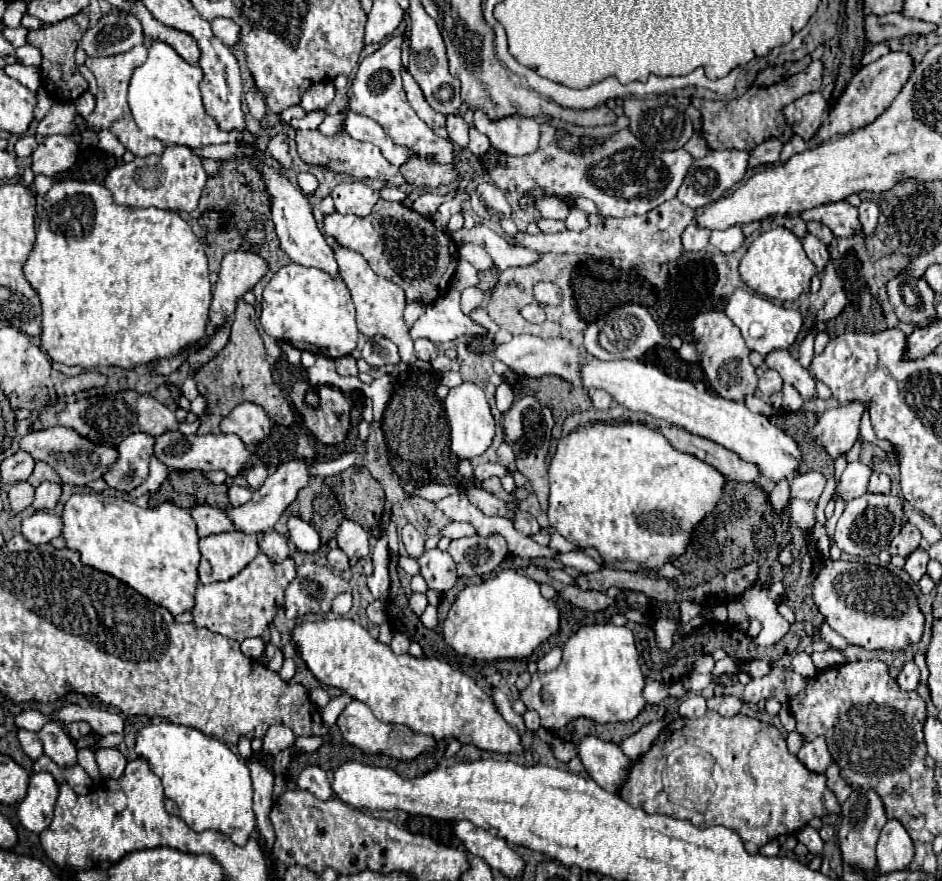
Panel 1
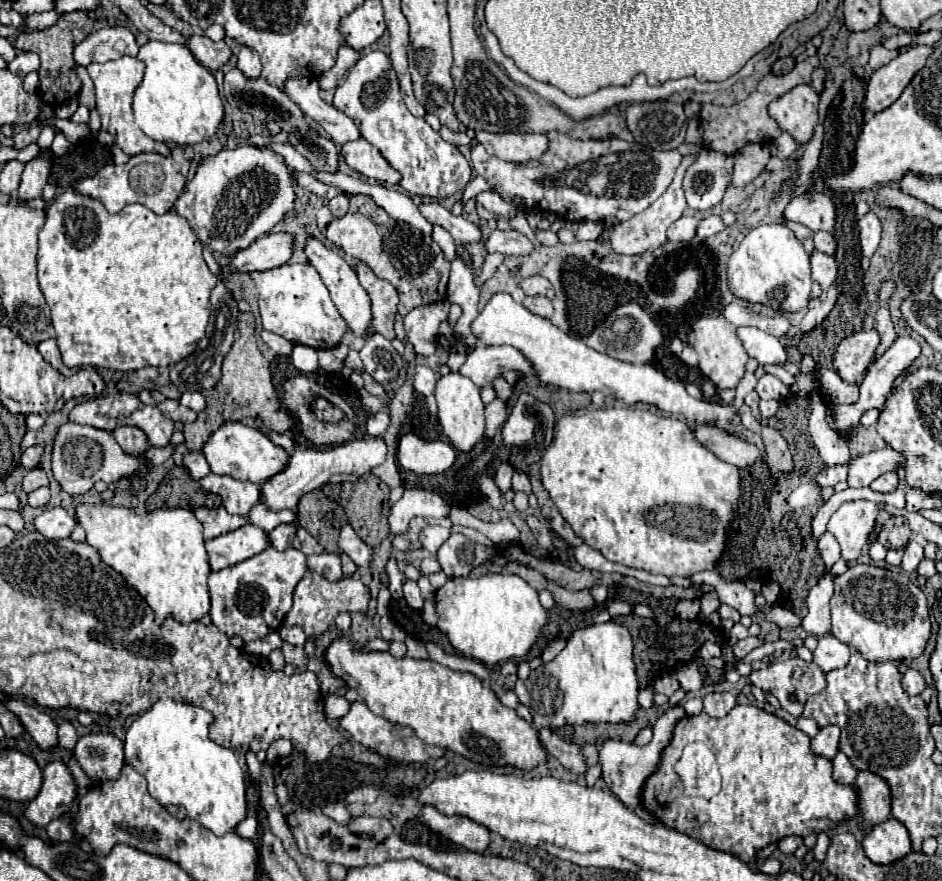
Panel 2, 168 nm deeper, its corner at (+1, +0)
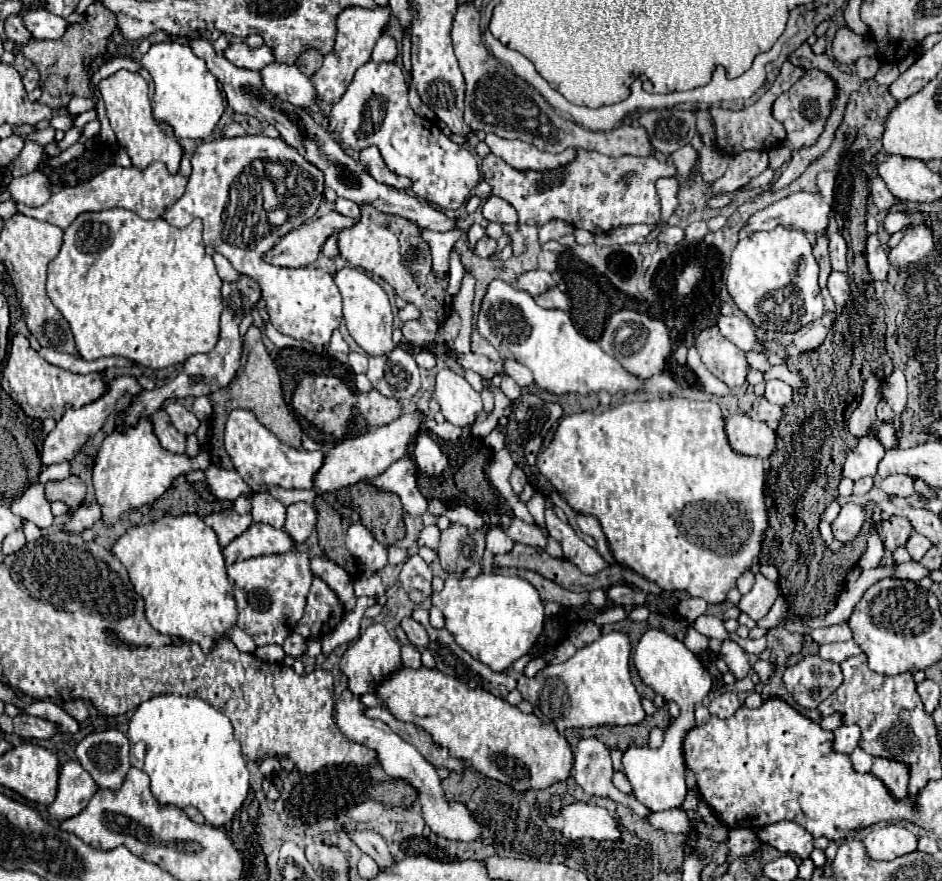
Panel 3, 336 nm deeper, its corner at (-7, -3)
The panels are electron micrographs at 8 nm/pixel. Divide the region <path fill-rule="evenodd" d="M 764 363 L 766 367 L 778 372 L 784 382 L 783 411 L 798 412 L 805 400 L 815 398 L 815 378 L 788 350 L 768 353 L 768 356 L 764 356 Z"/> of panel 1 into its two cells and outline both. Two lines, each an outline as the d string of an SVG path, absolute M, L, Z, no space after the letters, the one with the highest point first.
M788 350L768 353L768 356L764 356L764 363L766 367L774 369L781 375L784 384L793 386L803 397L803 401L815 398L815 378Z
M784 384L782 388L783 401L782 409L786 412L798 412L801 406L803 406L803 397L799 395L799 392L789 384Z

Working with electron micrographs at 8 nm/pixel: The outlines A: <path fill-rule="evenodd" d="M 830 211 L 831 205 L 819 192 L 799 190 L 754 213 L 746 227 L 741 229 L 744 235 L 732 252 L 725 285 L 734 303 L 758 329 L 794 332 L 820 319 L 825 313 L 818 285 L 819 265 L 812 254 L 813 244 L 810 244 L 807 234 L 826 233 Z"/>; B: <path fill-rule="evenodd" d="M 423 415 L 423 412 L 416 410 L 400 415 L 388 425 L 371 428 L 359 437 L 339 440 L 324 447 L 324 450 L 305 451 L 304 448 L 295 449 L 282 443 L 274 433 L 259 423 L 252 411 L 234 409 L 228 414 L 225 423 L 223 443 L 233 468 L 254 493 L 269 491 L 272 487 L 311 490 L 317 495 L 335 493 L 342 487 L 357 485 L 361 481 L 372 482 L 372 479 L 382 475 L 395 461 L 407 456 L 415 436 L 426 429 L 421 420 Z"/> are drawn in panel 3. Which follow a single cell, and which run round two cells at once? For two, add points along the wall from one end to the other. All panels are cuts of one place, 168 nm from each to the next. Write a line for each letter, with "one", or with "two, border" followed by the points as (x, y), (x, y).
A: two, border (744, 234), (753, 231), (769, 230), (776, 225), (800, 229), (806, 234)
B: two, border (324, 450), (321, 464), (313, 474), (311, 490)

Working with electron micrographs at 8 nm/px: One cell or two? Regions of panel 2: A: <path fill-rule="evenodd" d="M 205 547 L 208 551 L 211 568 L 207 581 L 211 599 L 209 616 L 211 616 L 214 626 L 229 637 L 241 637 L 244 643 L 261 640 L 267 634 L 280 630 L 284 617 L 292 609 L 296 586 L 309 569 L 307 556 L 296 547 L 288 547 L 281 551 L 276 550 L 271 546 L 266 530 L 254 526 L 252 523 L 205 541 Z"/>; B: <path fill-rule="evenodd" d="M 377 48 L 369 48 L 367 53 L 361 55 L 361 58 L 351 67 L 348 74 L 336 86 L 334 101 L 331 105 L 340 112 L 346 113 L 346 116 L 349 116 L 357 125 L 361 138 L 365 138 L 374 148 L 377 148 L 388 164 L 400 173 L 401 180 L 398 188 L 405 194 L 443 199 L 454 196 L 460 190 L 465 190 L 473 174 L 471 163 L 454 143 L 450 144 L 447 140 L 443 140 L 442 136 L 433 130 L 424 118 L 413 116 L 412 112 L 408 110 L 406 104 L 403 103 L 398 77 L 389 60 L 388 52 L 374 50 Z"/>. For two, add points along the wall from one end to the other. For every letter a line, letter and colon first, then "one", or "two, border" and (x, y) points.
A: two, border (270, 546), (268, 545), (262, 551), (232, 565), (211, 571)
B: one

